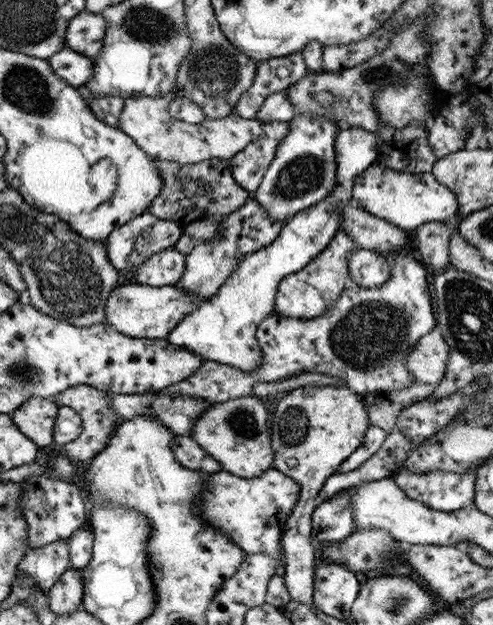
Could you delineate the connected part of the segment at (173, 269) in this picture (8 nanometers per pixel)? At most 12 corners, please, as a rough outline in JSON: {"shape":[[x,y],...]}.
{"shape":[[173,248],[136,268],[136,283],[175,285],[185,258]]}

